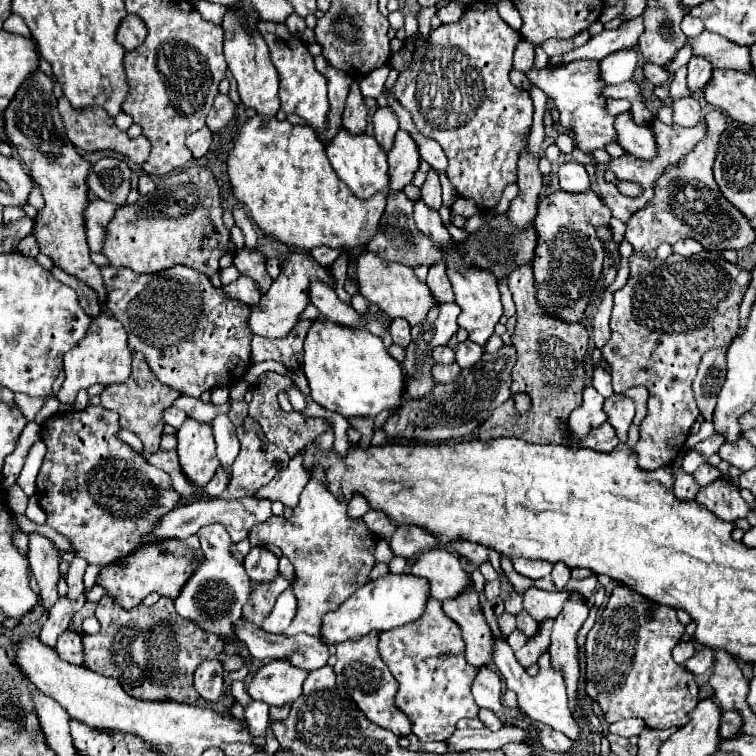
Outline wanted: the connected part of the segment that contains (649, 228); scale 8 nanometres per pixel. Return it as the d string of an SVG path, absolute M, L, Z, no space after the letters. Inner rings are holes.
M713 110L705 116L705 124L707 124L707 138L699 142L699 146L693 152L689 152L677 166L665 170L663 178L657 180L655 198L649 202L649 206L635 212L627 222L625 240L635 248L635 252L639 250L651 252L657 250L657 246L663 242L675 244L677 240L687 236L703 242L707 250L723 250L723 248L741 250L755 240L755 232L747 222L747 218L723 198L713 180L713 160L717 156L717 140L727 126L725 116ZM689 218L699 218L699 230L689 222Z

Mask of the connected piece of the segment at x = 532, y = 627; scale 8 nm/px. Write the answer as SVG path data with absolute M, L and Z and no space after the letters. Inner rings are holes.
M524 609L516 616L516 621L517 627L520 627L520 630L523 629L523 632L527 637L534 636L539 629L539 623Z

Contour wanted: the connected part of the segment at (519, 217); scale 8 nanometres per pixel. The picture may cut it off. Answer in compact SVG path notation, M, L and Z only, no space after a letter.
M527 148L521 152L519 158L519 194L511 202L507 210L507 218L517 230L525 230L533 224L535 214L537 214L537 204L539 204L539 194L541 194L541 172L537 168L537 156L531 156Z

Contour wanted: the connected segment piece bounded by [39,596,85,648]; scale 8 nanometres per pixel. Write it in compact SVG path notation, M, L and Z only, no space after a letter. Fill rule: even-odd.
M81 596L77 602L69 602L67 598L59 598L59 602L51 608L51 614L47 618L47 622L43 624L41 628L41 634L39 634L39 640L51 648L55 648L59 636L67 630L73 614L83 606L85 598Z

